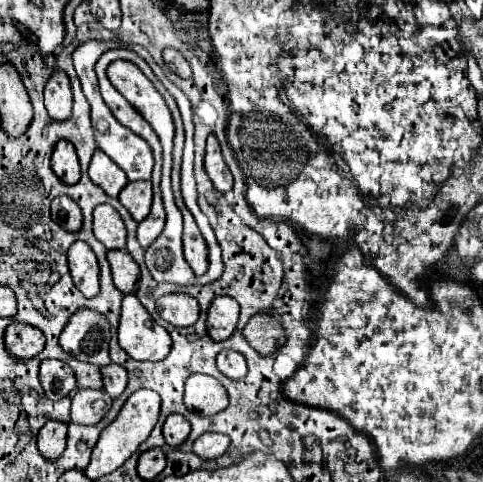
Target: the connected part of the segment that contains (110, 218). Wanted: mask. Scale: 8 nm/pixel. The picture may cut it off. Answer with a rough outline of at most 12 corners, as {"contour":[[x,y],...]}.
{"contour":[[111,205],[93,211],[93,233],[111,251],[123,249],[127,229]]}

